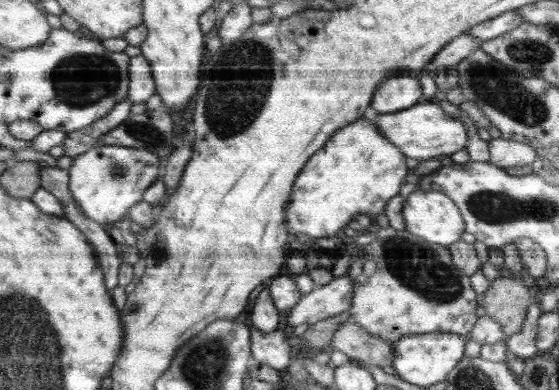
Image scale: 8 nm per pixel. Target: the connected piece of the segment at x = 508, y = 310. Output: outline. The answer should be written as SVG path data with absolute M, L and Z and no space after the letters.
M511 275L499 277L490 284L489 289L483 293L483 300L480 304L480 310L485 314L492 316L500 324L500 328L506 336L517 334L523 326L528 306L533 300L530 285L525 285L520 279Z

